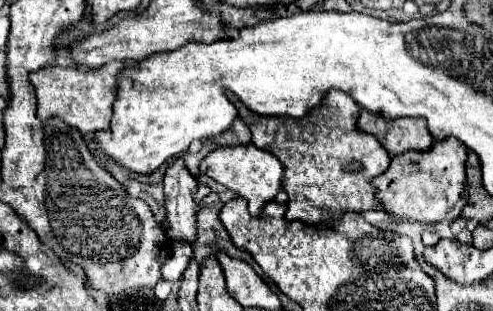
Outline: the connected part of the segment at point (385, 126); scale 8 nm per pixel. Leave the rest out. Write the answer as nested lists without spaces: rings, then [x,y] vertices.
[[[360,111],[358,129],[372,133],[390,155],[426,151],[434,143],[434,137],[428,133],[426,119],[394,119],[394,123],[390,123],[380,115]]]

